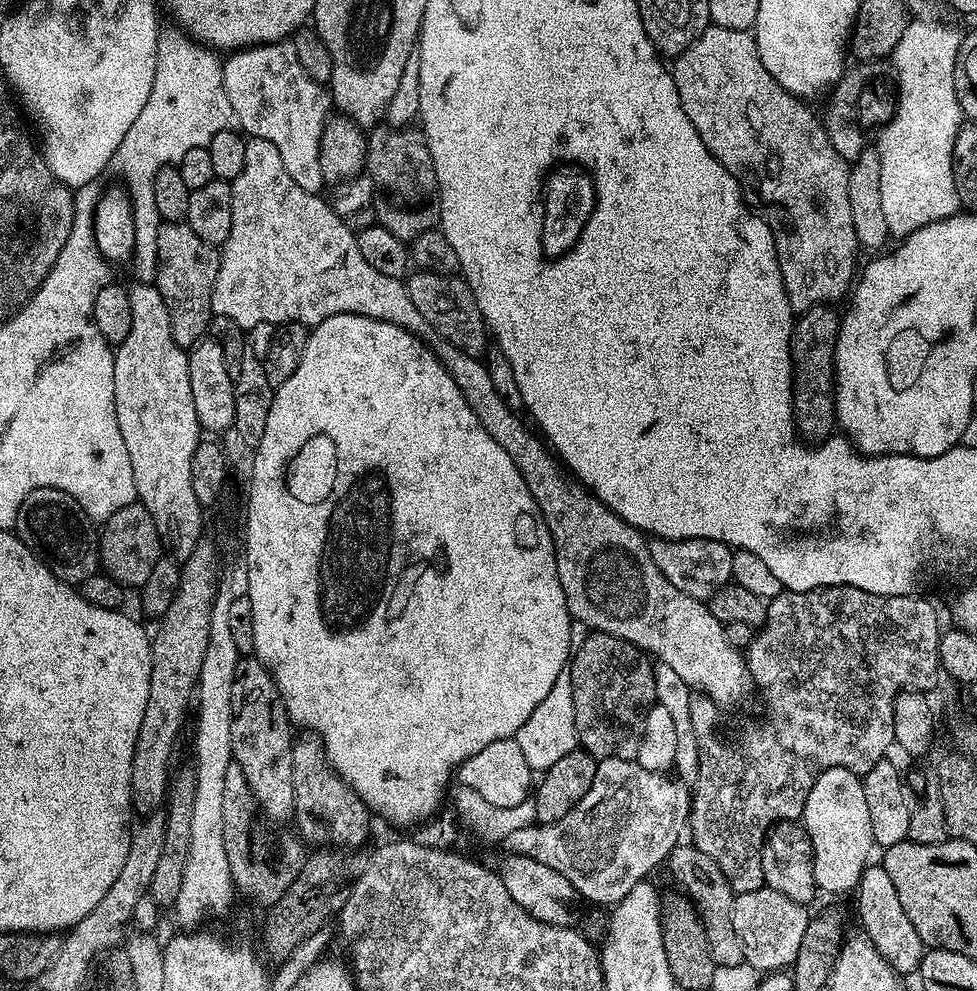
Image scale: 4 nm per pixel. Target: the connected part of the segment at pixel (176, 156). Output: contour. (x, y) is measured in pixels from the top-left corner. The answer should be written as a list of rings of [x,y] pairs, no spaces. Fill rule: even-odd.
[[[168,31],[161,35],[150,98],[146,106],[142,106],[142,114],[138,114],[130,130],[126,130],[114,157],[114,168],[120,171],[129,189],[151,190],[158,170],[175,165],[186,150],[207,148],[214,134],[234,124],[232,107],[224,89],[223,67],[212,65],[213,53],[207,47],[193,42],[187,35],[179,35]]]

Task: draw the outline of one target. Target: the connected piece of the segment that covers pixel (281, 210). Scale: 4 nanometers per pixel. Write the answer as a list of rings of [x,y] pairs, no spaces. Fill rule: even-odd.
[[[253,136],[247,141],[246,166],[242,166],[242,174],[238,174],[238,178],[231,181],[231,186],[232,197],[234,198],[234,222],[230,226],[230,238],[226,238],[220,252],[220,269],[218,270],[216,285],[212,291],[212,311],[215,315],[230,318],[234,322],[238,322],[240,328],[251,330],[251,328],[259,326],[260,320],[264,324],[276,324],[275,326],[285,324],[315,326],[334,314],[358,314],[366,318],[390,322],[408,332],[416,333],[421,338],[429,335],[429,326],[422,318],[422,314],[418,314],[414,302],[410,302],[407,287],[400,280],[386,278],[386,274],[378,274],[378,270],[374,270],[374,266],[370,266],[370,262],[366,262],[366,258],[362,258],[362,250],[358,250],[356,234],[347,228],[345,217],[339,216],[335,207],[329,201],[327,204],[323,200],[323,195],[302,190],[302,186],[298,186],[298,182],[294,182],[294,178],[290,178],[286,166],[282,166],[282,158],[278,154],[278,146],[274,146],[274,142],[266,142],[266,138],[258,138],[257,136]]]

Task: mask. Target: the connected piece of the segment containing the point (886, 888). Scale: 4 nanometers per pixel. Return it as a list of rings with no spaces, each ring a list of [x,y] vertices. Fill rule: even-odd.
[[[868,866],[860,876],[860,883],[854,889],[856,908],[860,911],[860,924],[863,935],[882,954],[897,974],[915,973],[920,967],[926,951],[922,938],[918,938],[918,930],[914,930],[914,922],[906,918],[906,910],[902,910],[902,902],[898,902],[898,894],[894,890],[894,882],[890,882],[890,874],[882,866]]]

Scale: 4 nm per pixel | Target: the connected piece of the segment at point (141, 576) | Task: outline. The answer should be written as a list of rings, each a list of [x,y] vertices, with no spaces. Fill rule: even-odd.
[[[129,502],[118,510],[118,514],[107,517],[103,521],[104,529],[98,532],[100,550],[100,568],[103,575],[123,584],[125,589],[136,590],[150,578],[150,570],[154,570],[154,562],[162,558],[162,545],[158,526],[154,526],[154,518],[150,518],[150,510],[146,510],[139,502]]]

